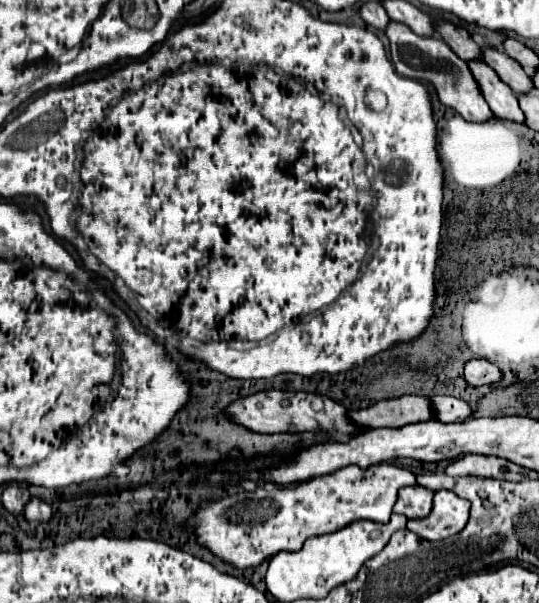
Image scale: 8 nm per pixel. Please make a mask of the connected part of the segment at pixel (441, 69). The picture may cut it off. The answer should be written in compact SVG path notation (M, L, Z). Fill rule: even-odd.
M391 21L387 25L385 35L389 37L393 65L401 75L405 75L409 79L429 83L435 89L439 101L443 105L455 109L465 121L485 123L485 121L493 119L493 111L489 109L471 69L467 67L467 63L463 59L459 59L451 51L451 47L441 37L419 37L413 31L409 31L407 27L403 27L401 23L395 23L395 21Z

